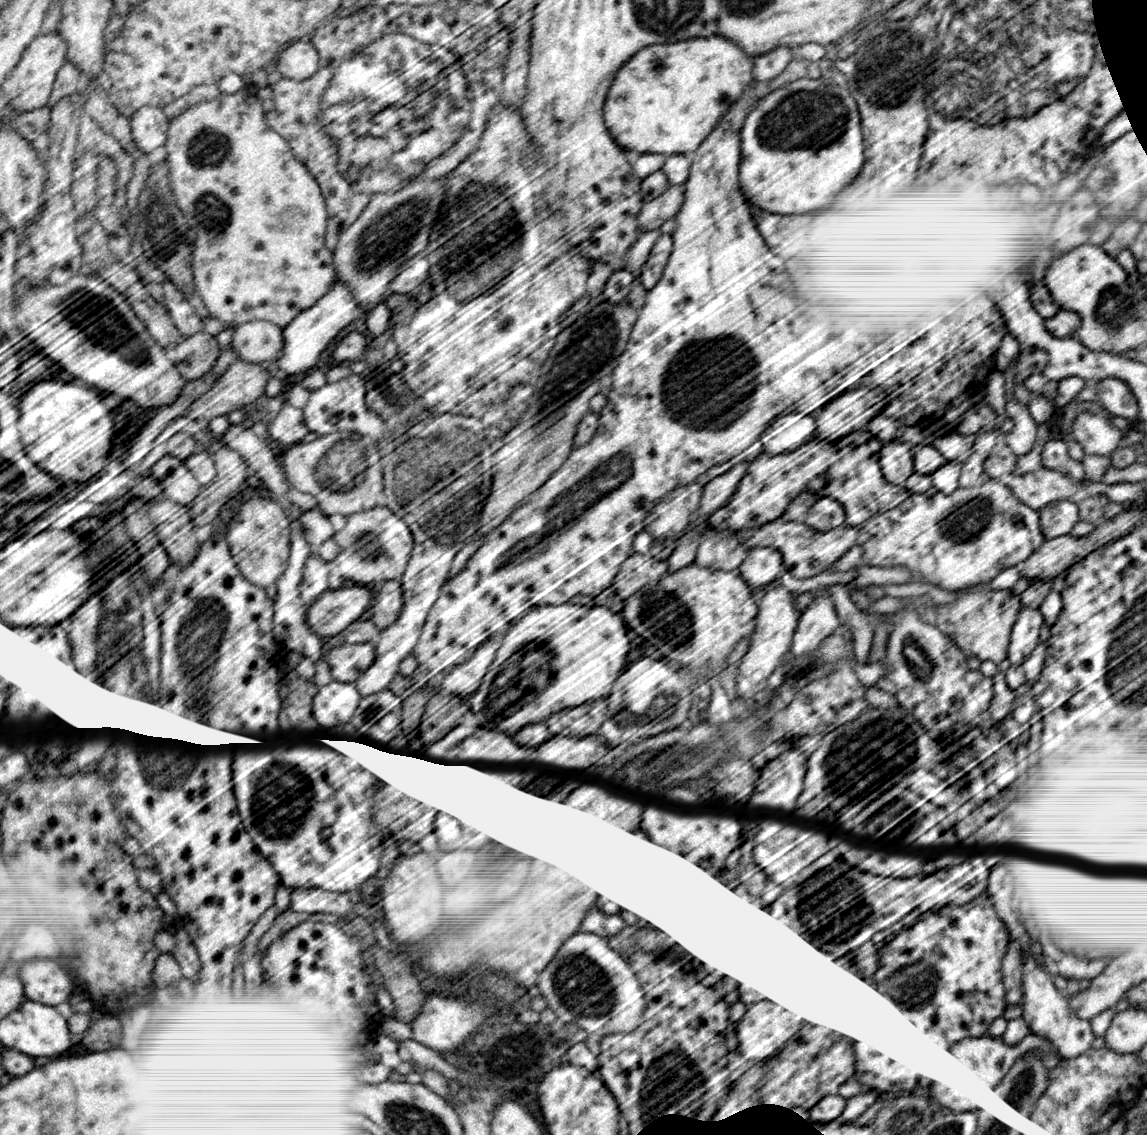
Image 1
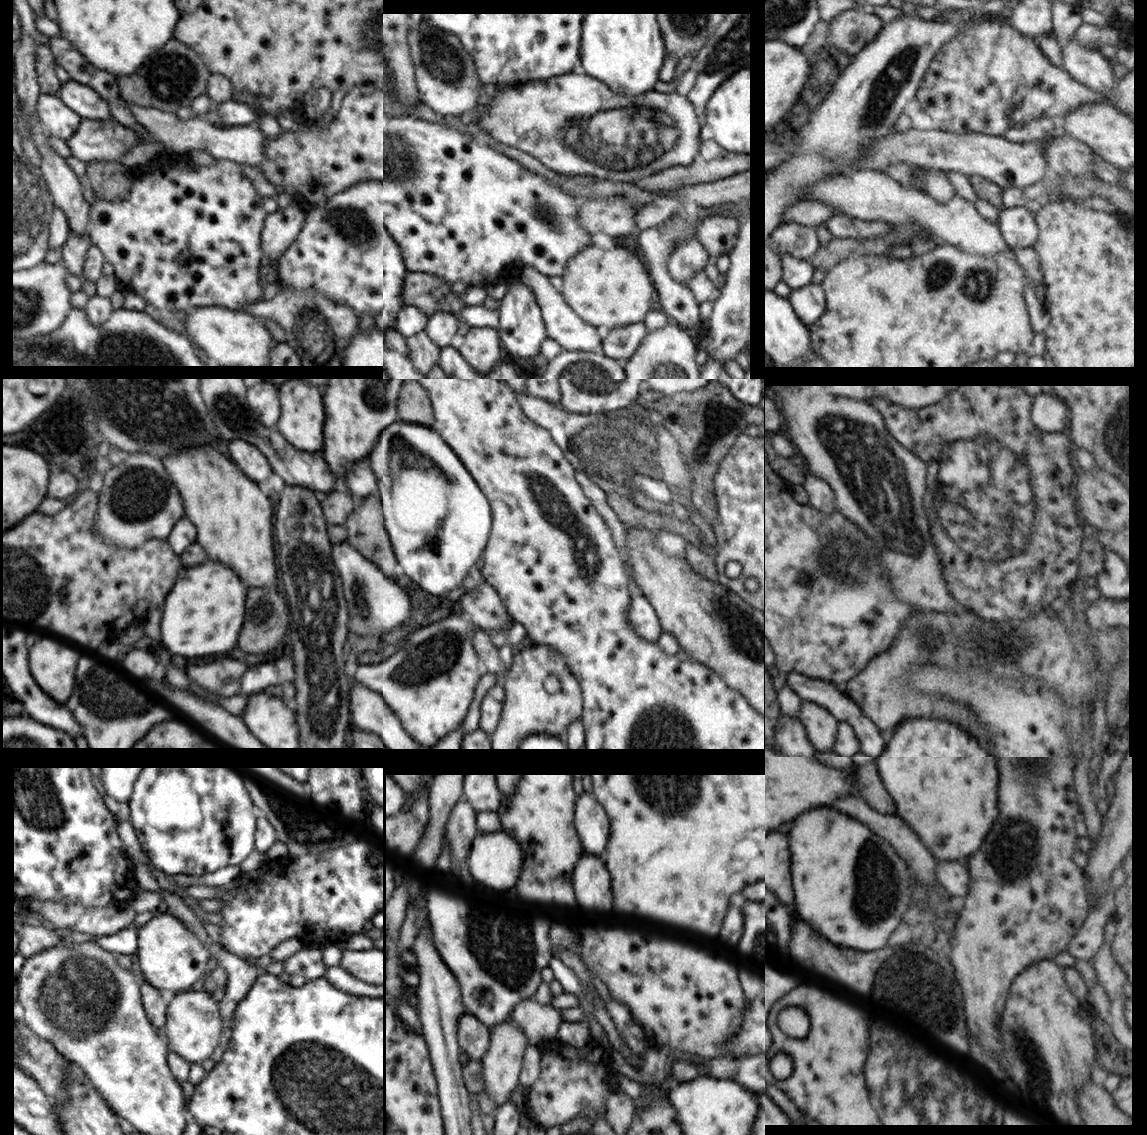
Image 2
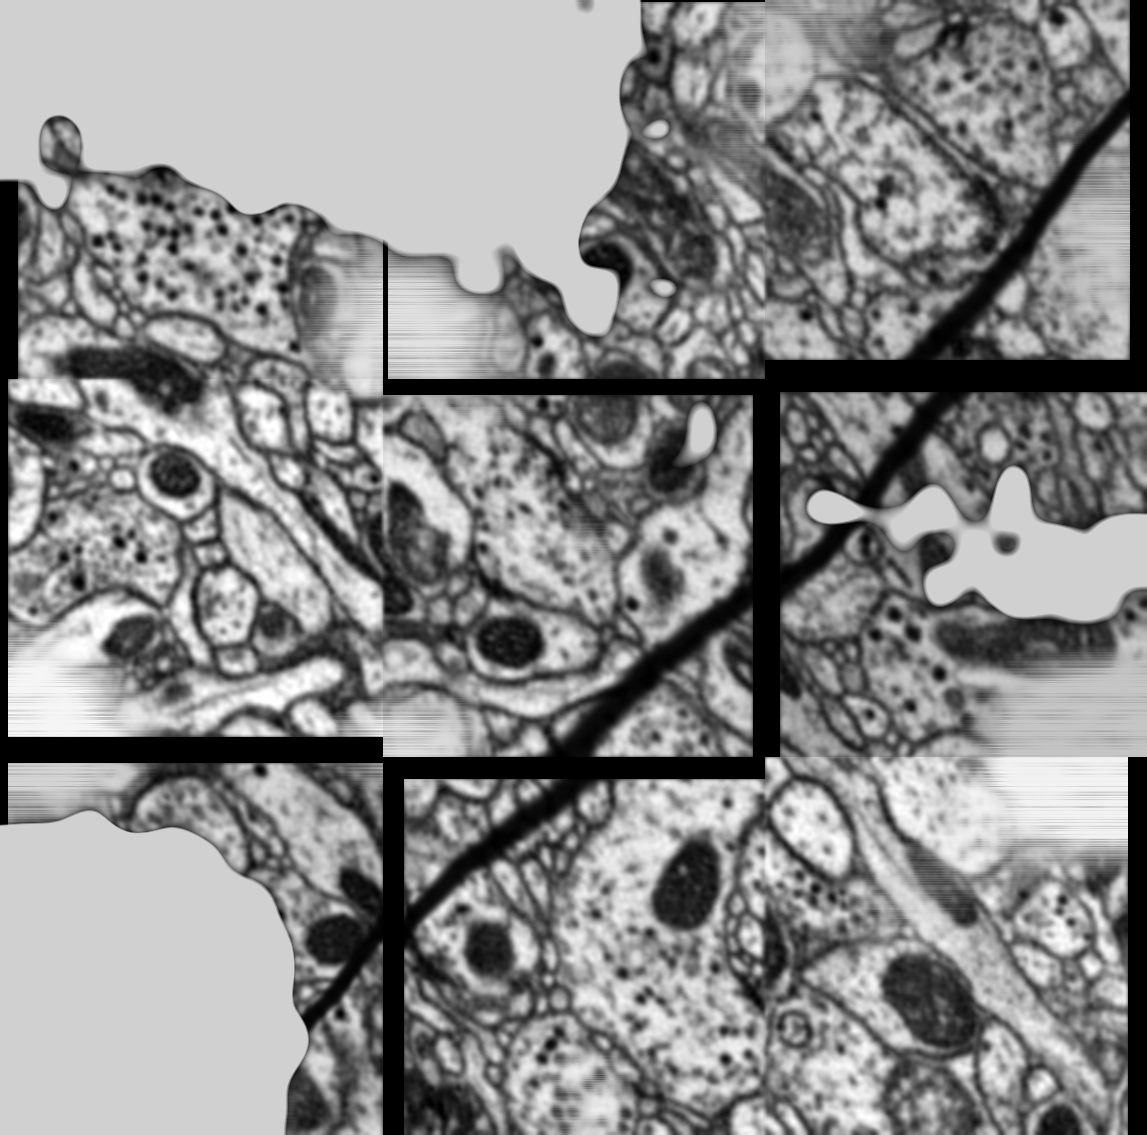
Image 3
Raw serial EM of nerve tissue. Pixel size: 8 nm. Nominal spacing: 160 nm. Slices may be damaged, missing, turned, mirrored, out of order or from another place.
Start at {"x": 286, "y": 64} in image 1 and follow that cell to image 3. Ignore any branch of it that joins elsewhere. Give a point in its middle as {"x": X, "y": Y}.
{"x": 1093, "y": 412}

